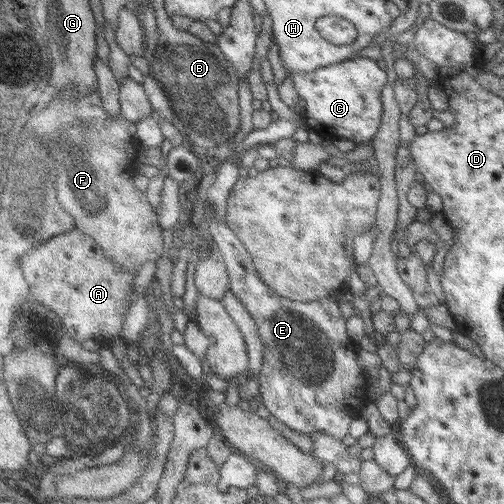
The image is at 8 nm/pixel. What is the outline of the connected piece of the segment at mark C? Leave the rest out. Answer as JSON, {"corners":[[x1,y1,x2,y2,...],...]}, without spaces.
{"corners":[[358,57,347,59,341,62,316,68,311,72,291,72,287,71,286,76,293,85,294,92,298,98,303,100,304,111,301,116,306,123,307,129,313,129,321,139,350,140,354,145,367,144,377,132,381,118,381,99,380,92,387,80,385,70,377,66,377,61,373,59]]}

